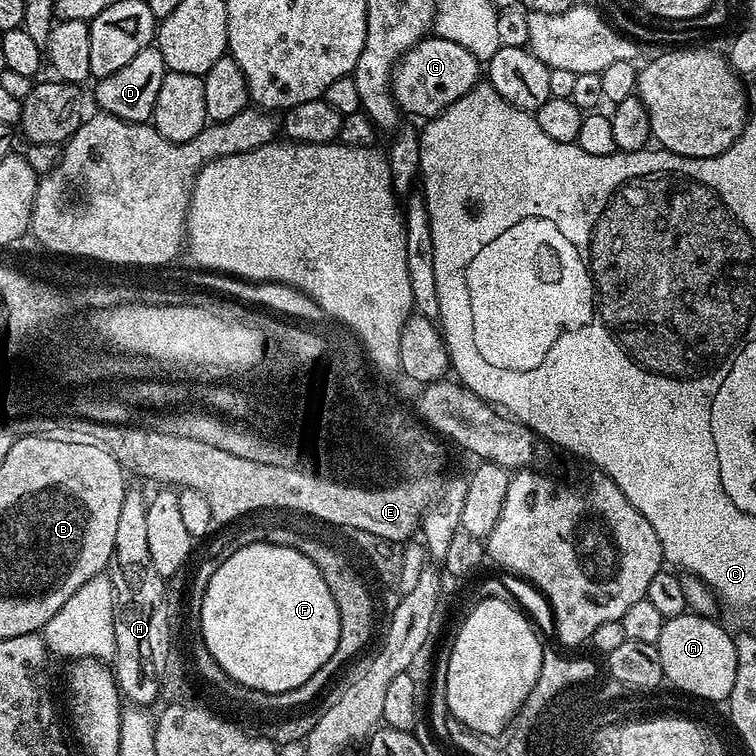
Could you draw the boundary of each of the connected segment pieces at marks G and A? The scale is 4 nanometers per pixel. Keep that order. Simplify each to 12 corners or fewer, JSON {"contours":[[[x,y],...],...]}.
{"contours":[[[432,34],[392,74],[401,113],[435,118],[482,80],[470,50]],[[689,610],[664,621],[665,681],[692,696],[734,690],[736,641]]]}

